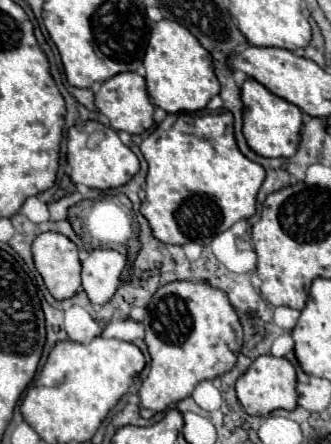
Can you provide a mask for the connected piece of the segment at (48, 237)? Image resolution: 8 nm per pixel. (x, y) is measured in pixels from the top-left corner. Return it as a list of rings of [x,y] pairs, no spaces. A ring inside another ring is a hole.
[[[44,232],[32,244],[34,264],[56,300],[72,298],[80,288],[80,258],[76,244],[58,232]]]

